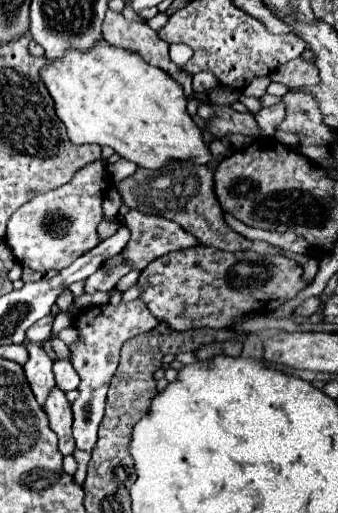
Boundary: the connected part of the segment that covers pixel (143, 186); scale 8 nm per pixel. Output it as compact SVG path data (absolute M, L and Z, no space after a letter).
M170 160L166 166L148 170L138 168L132 176L124 178L118 188L122 194L122 200L128 208L136 208L144 214L162 216L166 220L172 220L180 224L184 230L188 230L198 242L204 246L214 246L220 250L252 250L258 254L282 254L282 248L272 246L262 240L248 240L240 234L236 234L222 218L222 208L218 204L216 192L212 190L212 178L214 170L208 164L196 164L192 160Z

